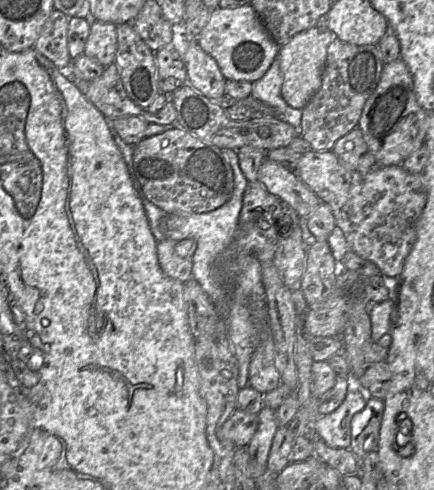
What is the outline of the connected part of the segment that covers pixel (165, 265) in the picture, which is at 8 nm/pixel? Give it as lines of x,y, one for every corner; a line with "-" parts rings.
164,239
157,242
157,256
161,270
165,275
186,283
192,279
192,258
182,258
175,252
177,241

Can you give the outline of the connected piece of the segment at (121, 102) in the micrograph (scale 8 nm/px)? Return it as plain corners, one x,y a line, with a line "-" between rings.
116,63
104,68
100,77
93,81
84,81
70,75
71,65
66,70
73,84
109,121
120,117
137,116
147,123
171,124
176,111
171,101
166,101
163,107
152,114
137,106
127,95

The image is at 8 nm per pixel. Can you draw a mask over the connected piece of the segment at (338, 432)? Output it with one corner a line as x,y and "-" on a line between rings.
352,386
337,409
315,421
313,425
314,434
331,448
349,449
352,418
365,408
368,398
361,388

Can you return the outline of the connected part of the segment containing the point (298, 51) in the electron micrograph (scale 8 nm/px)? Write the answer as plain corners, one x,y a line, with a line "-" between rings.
311,27
295,34
288,42
279,46
281,95
291,107
302,110
320,88
327,48
335,37
330,30
319,31
316,27

